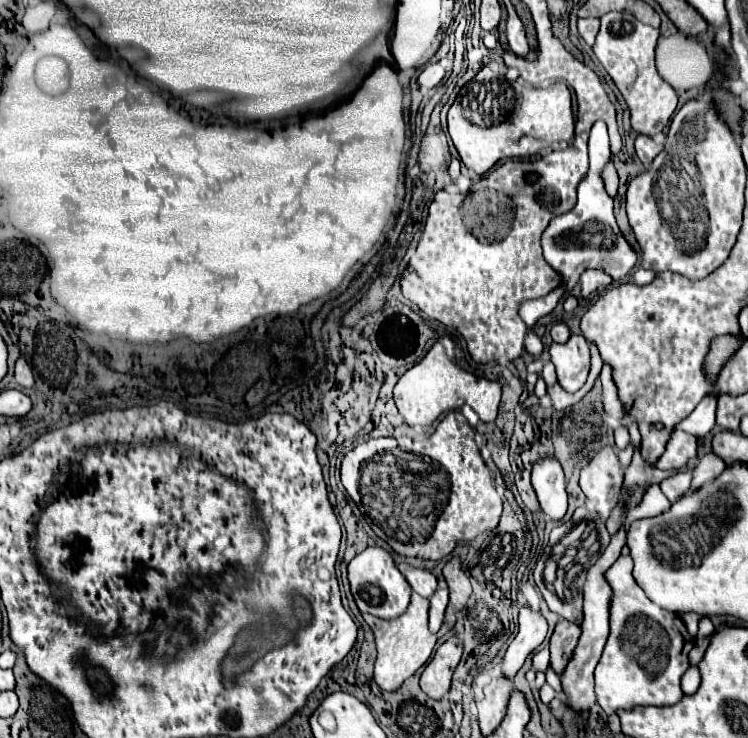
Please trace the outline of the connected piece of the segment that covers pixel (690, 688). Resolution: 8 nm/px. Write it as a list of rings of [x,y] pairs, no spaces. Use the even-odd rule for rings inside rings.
[[[689,667],[687,673],[683,675],[683,681],[681,681],[683,695],[691,695],[691,693],[695,693],[697,687],[699,687],[699,681],[701,681],[701,677],[699,677],[699,669],[697,669],[697,667]]]

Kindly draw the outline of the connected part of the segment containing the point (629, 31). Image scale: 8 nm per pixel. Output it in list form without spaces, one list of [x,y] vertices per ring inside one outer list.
[[[611,11],[601,17],[601,29],[593,43],[593,53],[607,71],[607,75],[617,85],[623,95],[629,111],[631,111],[631,127],[639,135],[655,137],[659,135],[671,121],[677,109],[677,93],[669,83],[665,83],[655,69],[655,43],[659,37],[659,29],[649,27],[637,21],[629,13]]]

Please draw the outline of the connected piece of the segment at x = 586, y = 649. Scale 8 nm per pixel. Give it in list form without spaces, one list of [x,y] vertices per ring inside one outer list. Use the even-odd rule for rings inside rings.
[[[621,529],[615,537],[611,537],[609,547],[605,549],[605,553],[599,557],[599,561],[587,573],[587,583],[583,589],[583,595],[585,595],[585,607],[583,607],[585,617],[581,621],[583,633],[581,633],[581,639],[575,647],[571,661],[567,663],[567,669],[563,673],[559,673],[559,681],[563,687],[563,695],[565,695],[565,705],[571,707],[575,713],[591,711],[597,703],[595,693],[593,693],[593,669],[595,669],[595,665],[603,653],[603,647],[607,643],[607,637],[609,637],[609,599],[611,599],[611,587],[607,585],[603,571],[607,571],[615,563],[623,545],[625,545],[625,529]]]

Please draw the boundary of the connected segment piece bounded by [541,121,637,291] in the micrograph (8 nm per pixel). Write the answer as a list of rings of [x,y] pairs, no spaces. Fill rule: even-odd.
[[[595,121],[595,125],[591,127],[591,137],[589,137],[589,165],[591,167],[589,167],[587,177],[579,183],[579,189],[577,189],[579,201],[571,211],[555,217],[547,225],[541,237],[543,257],[559,273],[561,287],[565,291],[573,289],[581,273],[587,269],[603,269],[605,273],[609,273],[613,281],[619,281],[627,277],[637,263],[637,253],[621,237],[621,231],[613,217],[613,199],[605,193],[603,181],[599,177],[609,157],[611,157],[611,151],[609,151],[607,125],[605,121]]]

